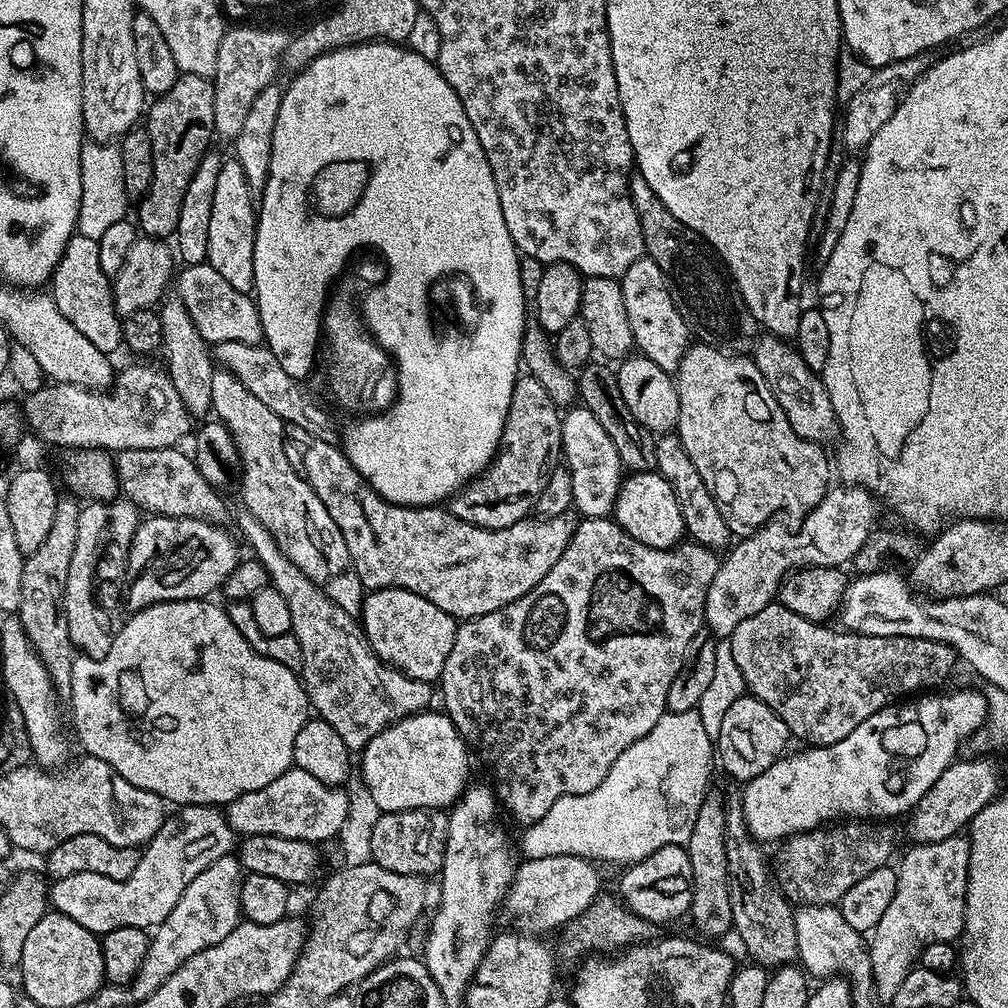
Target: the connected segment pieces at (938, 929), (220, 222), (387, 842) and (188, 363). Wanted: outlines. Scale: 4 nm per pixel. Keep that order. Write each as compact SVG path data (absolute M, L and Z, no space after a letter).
M957 834L946 838L944 841L935 841L932 844L916 844L910 847L908 853L901 858L900 864L896 868L896 889L894 890L894 898L887 907L886 912L882 914L878 924L871 930L866 940L866 951L870 958L870 970L872 971L872 987L876 994L877 1001L891 1002L894 993L898 991L898 986L906 978L906 974L910 974L912 968L917 967L922 950L934 942L956 942L961 939L964 931L964 911L966 910L966 894L968 893L968 867L970 866L970 840L967 835Z
M235 158L224 160L218 172L214 190L214 207L210 209L210 238L206 241L207 263L234 286L234 290L251 293L254 282L254 242L256 241L256 217L258 204L254 199L248 178Z
M415 808L401 812L386 812L377 818L377 824L366 836L372 851L371 863L398 874L435 877L444 867L444 843L448 837L448 818L435 808Z
M168 298L159 305L158 313L161 320L162 353L168 359L166 371L174 382L178 394L182 394L182 402L187 406L193 417L204 418L212 412L212 373L214 356L207 340L198 334L198 326L189 318L188 313L180 304L179 299Z

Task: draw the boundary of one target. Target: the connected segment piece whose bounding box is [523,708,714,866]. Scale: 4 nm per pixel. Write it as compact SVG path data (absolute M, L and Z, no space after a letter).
M697 709L665 711L664 716L658 718L658 726L626 749L618 762L610 766L606 778L602 778L597 788L581 796L559 796L538 823L523 829L523 855L530 860L583 856L593 862L613 860L619 866L631 866L660 848L671 844L687 845L690 830L694 830L694 818L698 818L698 810L710 792L708 775L712 772L712 760L714 764L714 741L706 734Z

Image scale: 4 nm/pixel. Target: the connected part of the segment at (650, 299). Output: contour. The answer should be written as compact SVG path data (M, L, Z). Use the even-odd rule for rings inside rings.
M642 258L638 262L634 262L634 266L630 266L630 270L626 270L626 274L619 277L618 281L621 286L623 301L626 304L630 329L633 331L633 342L639 355L644 356L650 362L654 362L654 366L658 366L664 372L675 373L679 369L682 358L688 353L694 336L690 331L689 321L680 311L677 301L674 299L674 293L667 278L664 277L662 270L656 263L647 258Z

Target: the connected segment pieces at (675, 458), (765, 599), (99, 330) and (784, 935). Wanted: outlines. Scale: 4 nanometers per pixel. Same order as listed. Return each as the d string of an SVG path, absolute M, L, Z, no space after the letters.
M664 434L655 441L657 462L655 471L660 473L666 482L674 490L678 498L678 506L682 510L682 522L684 531L695 543L713 550L724 550L729 547L730 533L710 490L706 490L706 482L702 482L702 476L698 470L694 470L694 462L690 462L690 456L682 446L679 435Z
M833 487L829 490L822 498L822 502L818 502L818 506L814 506L814 510L803 517L801 524L804 525L797 532L791 532L784 524L769 522L749 536L737 539L727 549L726 555L728 557L725 560L723 557L722 563L717 567L714 582L710 582L710 590L706 594L704 618L707 627L709 629L712 627L713 633L711 632L711 635L713 637L731 637L732 631L738 626L738 622L750 618L750 614L758 614L758 610L762 610L767 604L773 603L777 599L780 585L797 568L844 568L855 561L858 550L862 550L866 538L870 538L877 527L876 508L878 509L878 501L865 488L839 487Z
M73 234L62 250L62 258L52 272L50 295L52 301L62 310L62 318L71 322L98 350L115 354L122 348L122 317L116 312L112 293L112 280L98 262L98 246L94 238Z
M739 807L727 809L728 825L724 841L728 859L728 885L730 886L730 910L732 928L740 935L744 948L753 956L759 967L775 970L797 963L798 936L796 918L792 906L780 897L780 892L772 888L768 877L768 864L759 843L752 839L744 824L744 813Z

